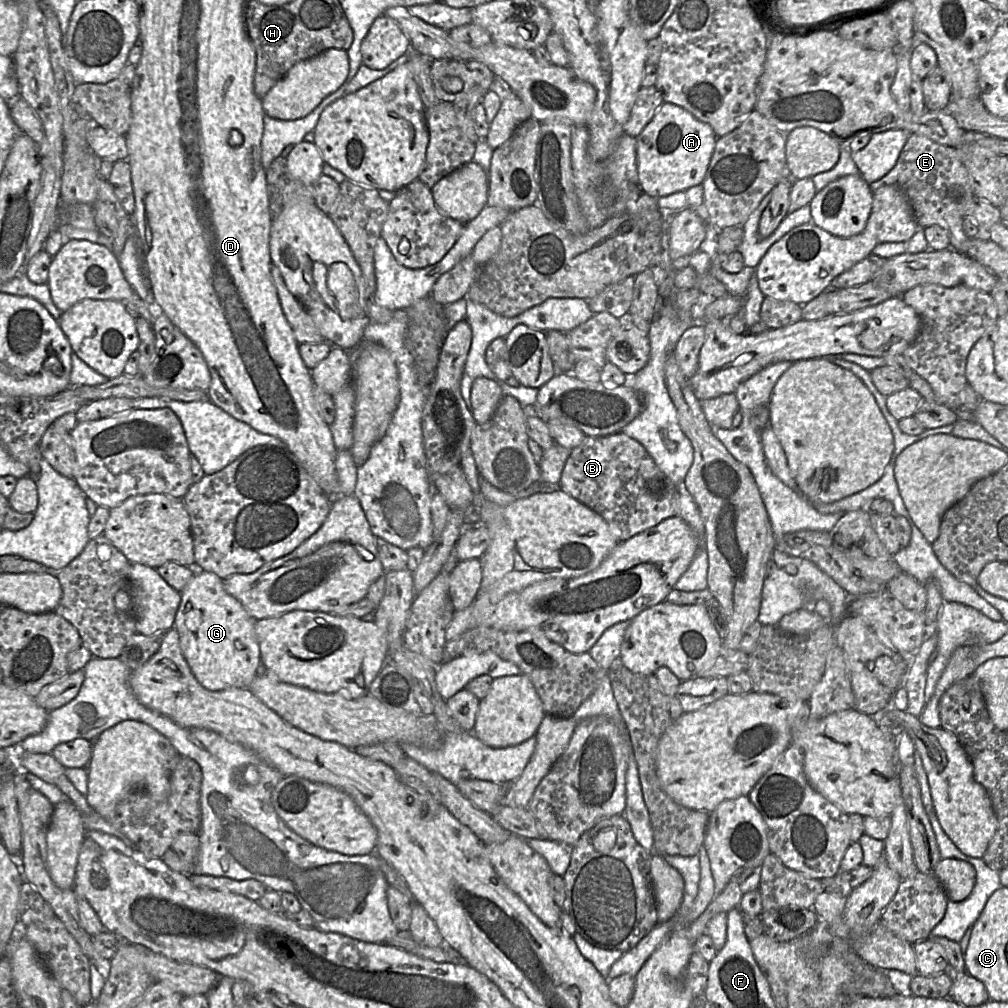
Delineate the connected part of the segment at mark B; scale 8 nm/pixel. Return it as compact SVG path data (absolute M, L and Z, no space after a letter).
M621 431L603 437L585 435L565 463L559 489L600 514L619 542L678 514L675 485L657 467L646 449Z

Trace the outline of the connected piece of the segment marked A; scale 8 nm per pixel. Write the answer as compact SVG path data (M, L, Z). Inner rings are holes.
M664 102L636 137L638 185L650 196L659 198L676 192L685 192L693 186L703 184L717 138L708 123L698 120L681 106Z

